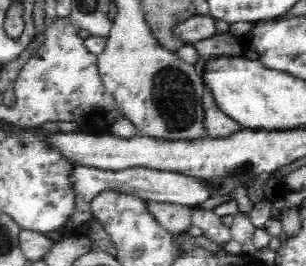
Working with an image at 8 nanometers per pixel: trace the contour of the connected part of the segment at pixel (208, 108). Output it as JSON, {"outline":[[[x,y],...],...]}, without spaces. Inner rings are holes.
{"outline":[[[207,88],[203,91],[202,105],[205,114],[203,127],[207,129],[208,137],[226,139],[228,135],[244,129],[224,111],[220,111],[220,108],[216,107],[216,103],[214,103],[214,99],[212,99]]]}

